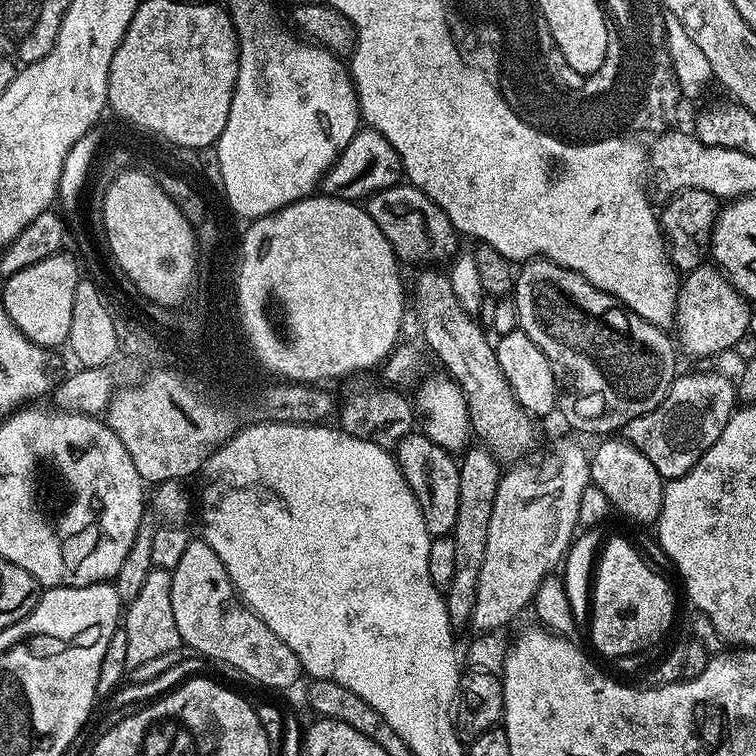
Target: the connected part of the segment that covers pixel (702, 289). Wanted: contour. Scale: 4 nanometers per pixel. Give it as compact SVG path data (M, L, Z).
M708 266L695 268L681 279L676 295L674 340L679 351L688 356L716 356L734 347L748 336L750 318L754 314L753 309L748 308L751 308L749 301L719 271Z

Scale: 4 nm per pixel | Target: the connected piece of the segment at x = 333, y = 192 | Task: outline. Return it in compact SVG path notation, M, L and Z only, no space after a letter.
M364 126L354 134L354 138L350 138L348 145L336 157L336 162L328 167L318 188L323 195L333 196L335 200L360 202L373 192L381 192L384 188L401 183L403 176L404 167L398 158L398 150L394 150L394 146L390 146L382 134Z

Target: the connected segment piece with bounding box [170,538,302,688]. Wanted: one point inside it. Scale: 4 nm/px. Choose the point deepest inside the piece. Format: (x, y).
(211, 618)

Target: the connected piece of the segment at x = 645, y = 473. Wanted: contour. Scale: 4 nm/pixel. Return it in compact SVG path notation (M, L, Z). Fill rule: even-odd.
M604 438L596 449L590 452L591 483L606 494L613 509L640 524L655 525L660 518L662 498L664 497L664 477L654 470L654 465L646 454L642 454L634 445L623 438ZM617 439L617 440L616 440Z

